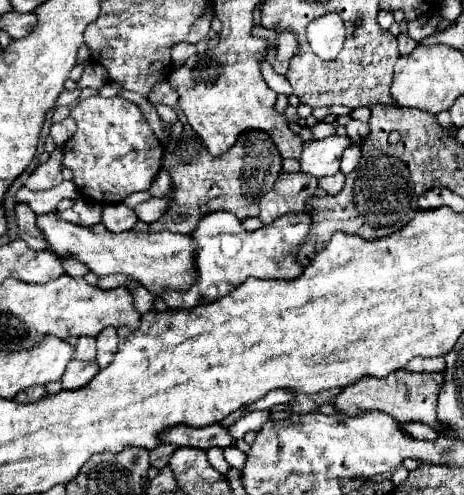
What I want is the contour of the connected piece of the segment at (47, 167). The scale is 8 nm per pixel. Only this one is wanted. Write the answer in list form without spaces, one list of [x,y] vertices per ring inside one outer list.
[[[62,150],[54,152],[46,164],[40,164],[26,180],[30,190],[50,190],[62,182]]]

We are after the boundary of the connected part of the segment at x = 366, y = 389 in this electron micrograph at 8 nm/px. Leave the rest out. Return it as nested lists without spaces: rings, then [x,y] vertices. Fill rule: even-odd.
[[[398,370],[392,372],[388,378],[362,378],[356,384],[342,388],[342,392],[336,396],[334,406],[340,412],[364,412],[364,410],[380,410],[390,414],[398,422],[422,422],[436,432],[446,432],[446,428],[438,422],[436,416],[436,402],[440,396],[440,386],[444,382],[444,376],[440,372],[426,374],[426,372],[408,372]]]

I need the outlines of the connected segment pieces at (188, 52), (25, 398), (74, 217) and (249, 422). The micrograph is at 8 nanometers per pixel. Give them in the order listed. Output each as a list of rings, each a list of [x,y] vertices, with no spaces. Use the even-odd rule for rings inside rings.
[[[180,42],[180,44],[172,46],[172,62],[176,66],[184,64],[192,54],[196,54],[196,46],[190,44],[190,42]]]
[[[32,386],[32,388],[24,390],[24,392],[20,392],[14,400],[16,400],[16,402],[22,402],[22,404],[28,404],[28,402],[40,400],[42,396],[46,396],[46,388],[44,388],[44,386]]]
[[[76,198],[74,206],[70,210],[60,212],[60,218],[80,224],[80,226],[94,226],[102,218],[102,206],[86,200],[86,198]]]
[[[254,410],[254,412],[248,412],[246,416],[242,416],[234,426],[228,426],[226,430],[230,436],[244,436],[250,430],[258,430],[268,420],[270,420],[270,410]]]

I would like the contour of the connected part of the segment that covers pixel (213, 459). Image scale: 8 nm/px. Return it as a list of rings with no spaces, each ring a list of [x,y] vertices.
[[[214,446],[214,448],[208,448],[206,450],[206,456],[208,456],[208,462],[214,467],[225,479],[227,479],[230,466],[228,462],[224,460],[222,448]]]

